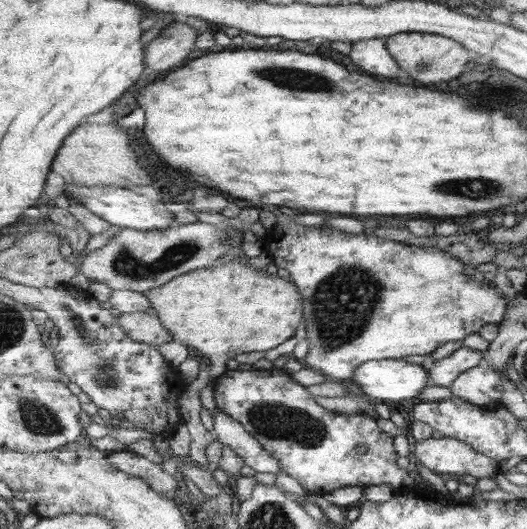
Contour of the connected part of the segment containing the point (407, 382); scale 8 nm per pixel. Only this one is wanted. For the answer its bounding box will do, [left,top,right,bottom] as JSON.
[352,360,430,405]

